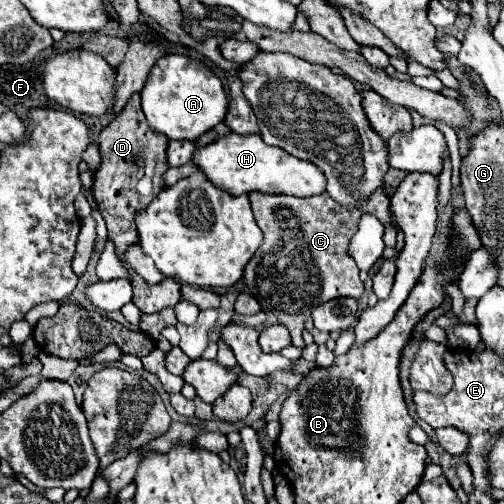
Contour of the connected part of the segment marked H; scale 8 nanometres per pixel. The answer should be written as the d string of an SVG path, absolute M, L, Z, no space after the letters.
M228 133L226 137L208 143L206 147L198 147L192 155L196 167L208 175L210 183L228 191L230 195L244 193L268 193L268 195L294 195L294 197L312 197L326 191L324 173L314 167L314 163L292 157L290 153L266 145L258 133L254 135L238 135Z

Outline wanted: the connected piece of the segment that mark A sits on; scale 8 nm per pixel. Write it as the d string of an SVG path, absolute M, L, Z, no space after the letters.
M164 55L152 67L150 77L140 93L142 111L152 127L168 139L196 141L202 133L224 121L228 99L220 79L204 63L186 55Z

